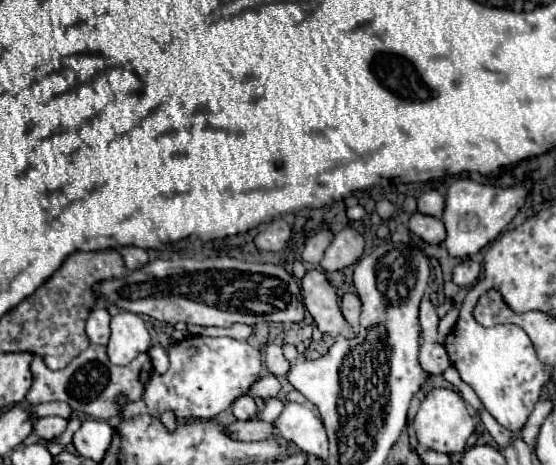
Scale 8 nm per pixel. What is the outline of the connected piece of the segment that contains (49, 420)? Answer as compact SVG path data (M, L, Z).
M47 416L47 418L39 418L35 422L35 434L45 438L45 440L55 440L59 438L67 428L67 420L59 418L59 416Z

